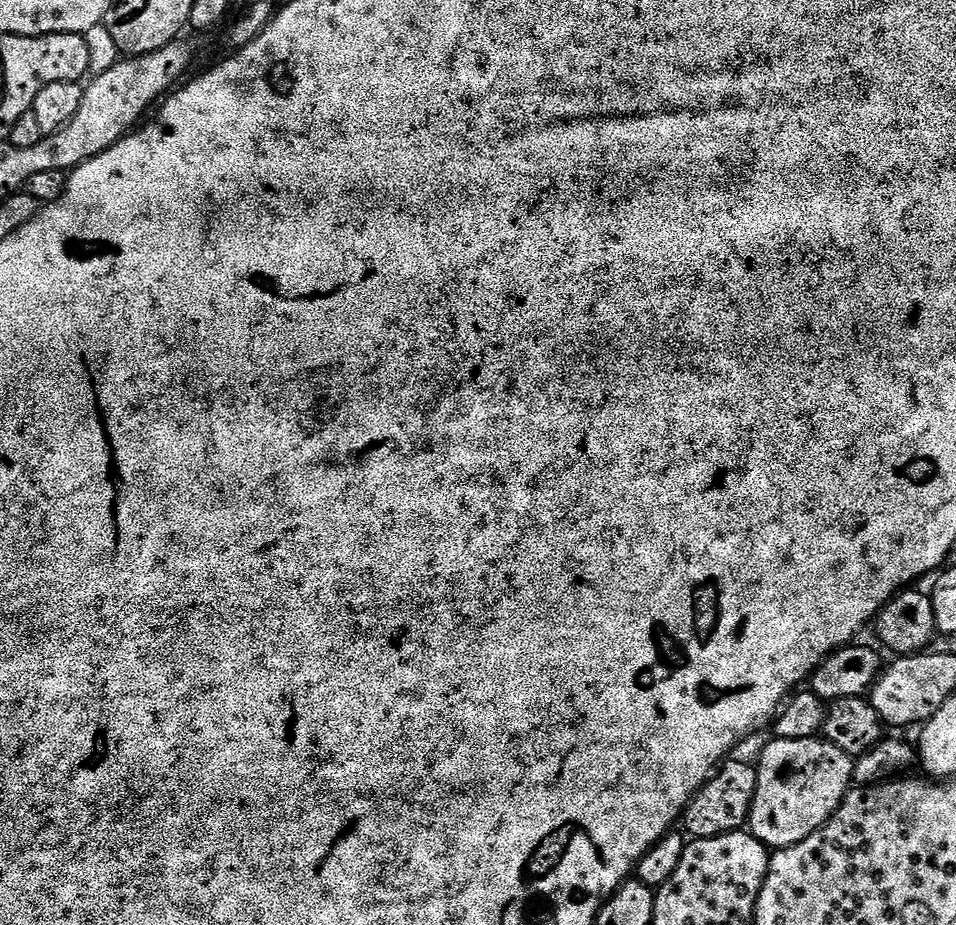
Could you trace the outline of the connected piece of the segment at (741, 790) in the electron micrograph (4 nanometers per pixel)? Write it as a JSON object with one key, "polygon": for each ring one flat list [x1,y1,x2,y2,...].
{"polygon":[[725,759,716,769,716,773,696,791,692,801,685,806,682,817,682,825,684,824,685,828,683,831,691,839,714,838,727,832,741,831,747,825,754,794,758,790,756,764,732,759]]}

